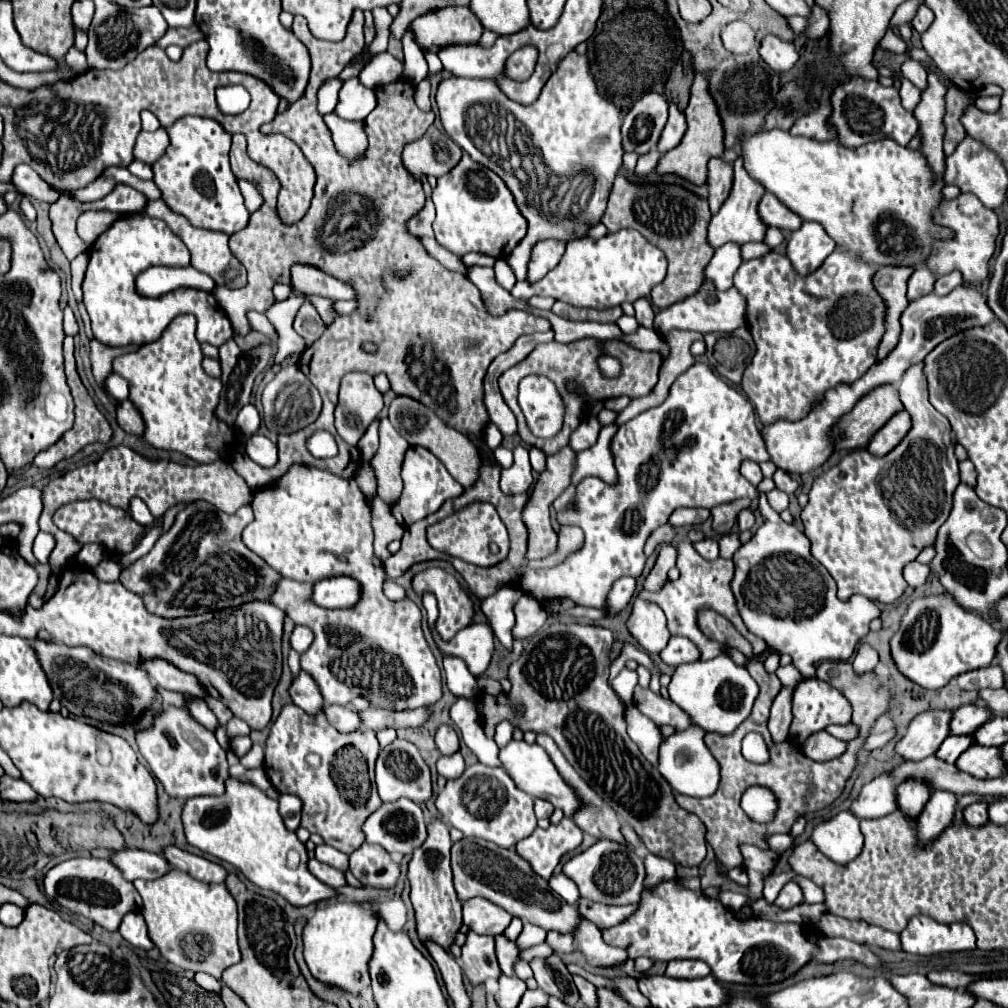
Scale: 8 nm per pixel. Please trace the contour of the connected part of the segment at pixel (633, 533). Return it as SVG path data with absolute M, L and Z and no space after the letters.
M695 363L677 381L671 385L665 403L653 407L635 419L619 427L611 439L611 455L619 473L617 485L607 485L597 477L585 477L577 485L575 507L567 513L559 513L557 519L561 525L577 525L585 531L585 545L581 551L567 557L565 563L553 569L525 569L523 579L519 581L521 589L531 593L537 601L547 597L569 597L577 605L603 607L607 605L607 595L613 583L621 577L639 577L645 567L645 541L661 525L669 521L669 515L679 507L715 507L723 503L733 503L741 497L755 499L757 489L739 473L739 467L745 459L767 461L769 453L759 437L759 427L755 419L753 405L745 395L729 387L719 379L707 365Z

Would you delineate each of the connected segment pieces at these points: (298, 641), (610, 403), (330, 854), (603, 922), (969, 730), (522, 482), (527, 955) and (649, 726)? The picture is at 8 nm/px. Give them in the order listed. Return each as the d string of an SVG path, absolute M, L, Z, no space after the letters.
M297 625L291 633L291 647L295 647L297 653L303 653L309 649L311 643L313 643L313 631L303 625Z
M621 396L615 399L609 399L604 402L604 408L619 413L629 405L631 400L632 399L629 398L628 396Z
M317 845L315 849L315 859L319 859L321 863L327 863L339 871L345 871L349 867L349 855L341 853L339 849L333 849L329 845Z
M581 899L577 911L579 911L583 917L591 919L599 929L605 929L605 927L611 927L611 925L617 925L619 921L625 921L625 917L631 915L638 906L638 904L611 906L603 905L603 903L591 903L591 901L587 901L587 899Z
M963 705L955 711L955 717L951 719L951 735L973 735L975 729L991 719L991 715L993 713L987 705Z
M519 445L513 451L513 455L515 455L515 463L508 469L502 469L499 483L501 490L507 495L527 492L531 489L531 483L533 483L527 449Z
M545 942L527 950L520 951L519 960L527 960L528 962L536 957L546 958L553 953L553 950Z
M635 705L627 707L625 721L627 721L627 733L639 745L641 753L647 757L647 761L651 761L653 765L657 765L659 745L663 741L659 727L649 717L645 717L643 713L639 713L639 709Z

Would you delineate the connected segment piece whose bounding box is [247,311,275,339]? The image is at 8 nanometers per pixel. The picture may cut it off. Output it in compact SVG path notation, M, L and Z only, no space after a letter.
M249 311L247 313L247 319L249 319L249 325L255 329L255 331L261 331L261 333L265 333L267 337L275 337L275 327L269 323L269 319L265 317L265 315L261 315L261 313L257 313L257 311Z

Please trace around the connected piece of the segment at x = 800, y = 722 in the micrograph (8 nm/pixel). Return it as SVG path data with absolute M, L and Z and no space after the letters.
M817 677L813 679L805 679L797 685L795 689L795 695L793 695L793 723L791 723L791 739L797 743L797 745L803 745L805 739L815 733L815 731L821 731L825 729L827 725L831 723L837 723L837 725L847 725L851 721L851 705L849 701L835 689L831 687L827 681L821 681Z

